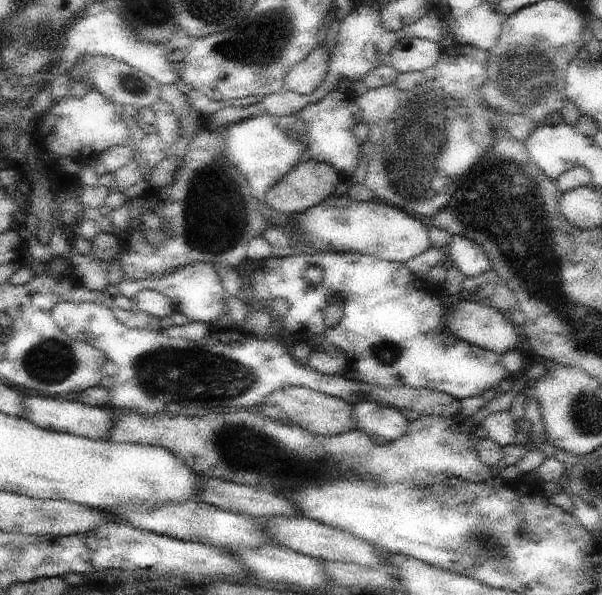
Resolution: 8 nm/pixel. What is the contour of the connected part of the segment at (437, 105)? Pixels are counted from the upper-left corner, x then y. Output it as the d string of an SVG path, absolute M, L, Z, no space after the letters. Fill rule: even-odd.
M455 43L452 46L442 47L441 58L436 64L438 75L435 79L427 79L420 87L408 91L400 91L395 85L384 86L381 88L371 87L369 92L361 96L355 96L355 104L359 107L362 112L362 120L367 123L370 128L369 141L375 144L373 153L367 158L368 163L366 165L367 173L364 183L370 188L375 198L379 201L383 201L388 205L400 208L401 210L407 210L407 212L415 212L415 214L421 214L421 216L427 216L429 219L434 217L440 210L443 210L448 205L448 201L451 200L453 192L455 192L455 180L463 180L469 174L469 170L473 168L474 164L487 152L487 149L491 148L491 144L494 141L493 127L499 125L504 129L508 130L509 134L512 134L515 138L518 138L521 142L525 142L531 133L537 128L536 124L527 115L522 114L507 114L499 113L488 106L485 102L481 92L481 85L484 85L485 79L487 78L487 63L488 63L488 52L486 50L471 46Z

